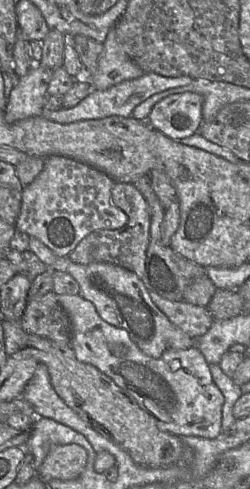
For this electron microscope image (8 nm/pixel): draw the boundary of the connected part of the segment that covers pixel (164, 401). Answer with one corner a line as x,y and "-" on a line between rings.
57,295
57,299
71,321
70,346
76,358
93,365
127,390
139,406
155,418
159,430
175,436
208,439
221,433
224,396
196,345
183,350
166,350
161,357
153,358
142,352
125,329
105,322
94,304
81,295

